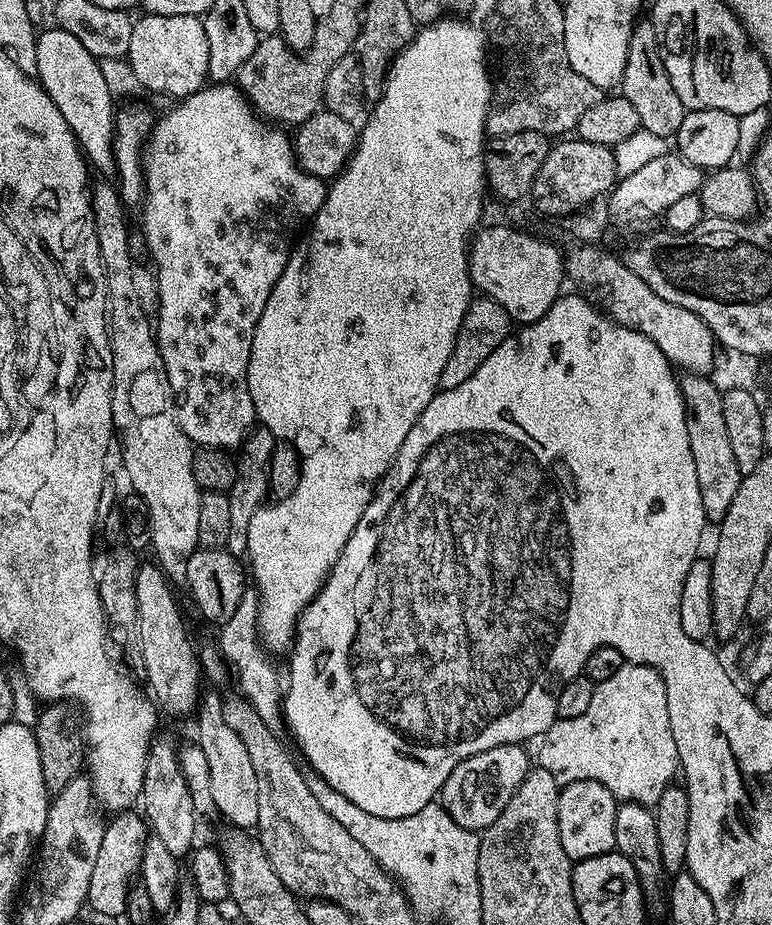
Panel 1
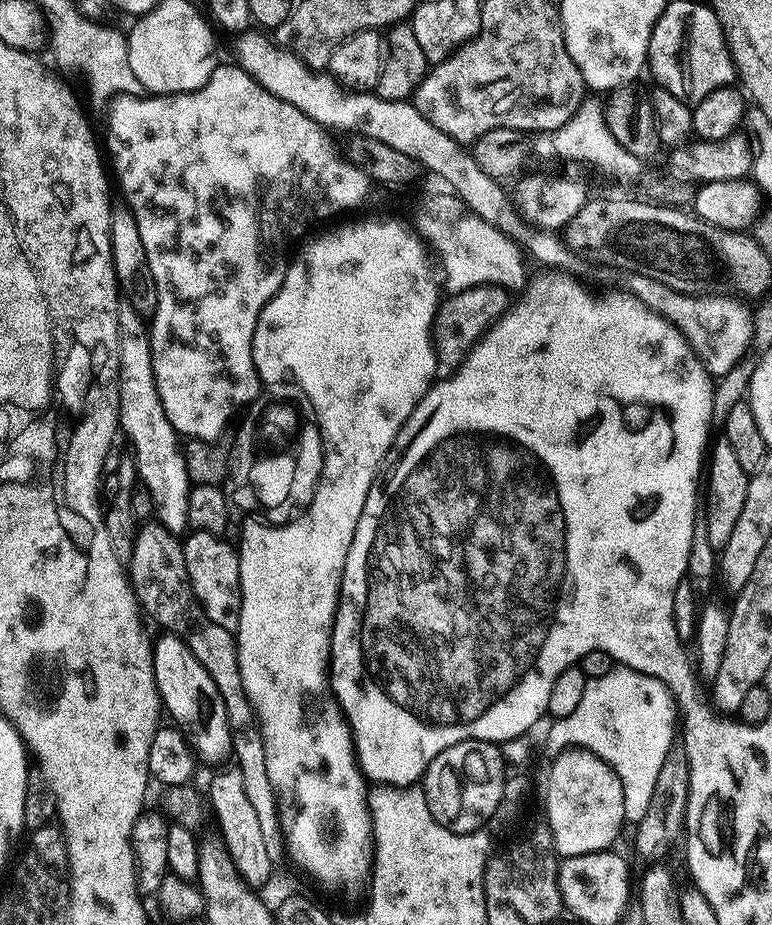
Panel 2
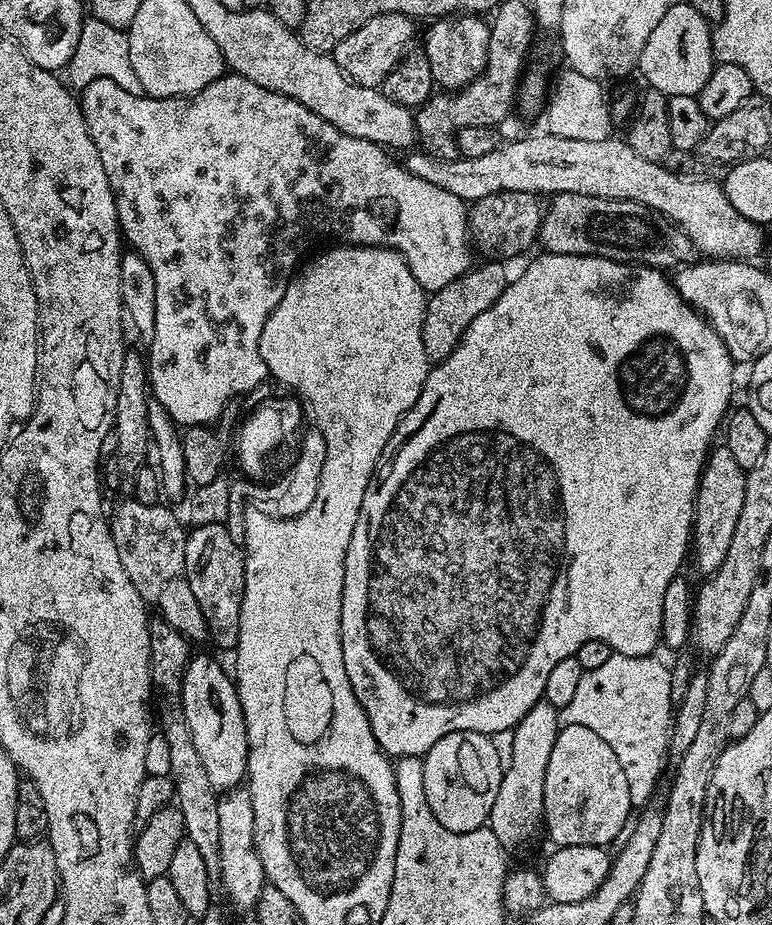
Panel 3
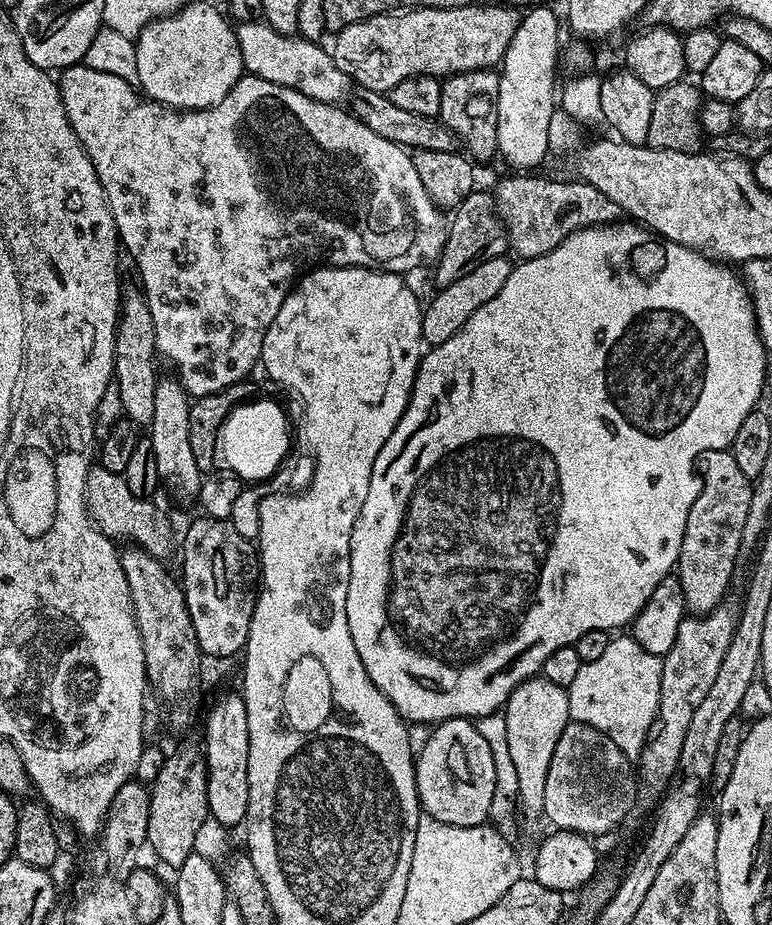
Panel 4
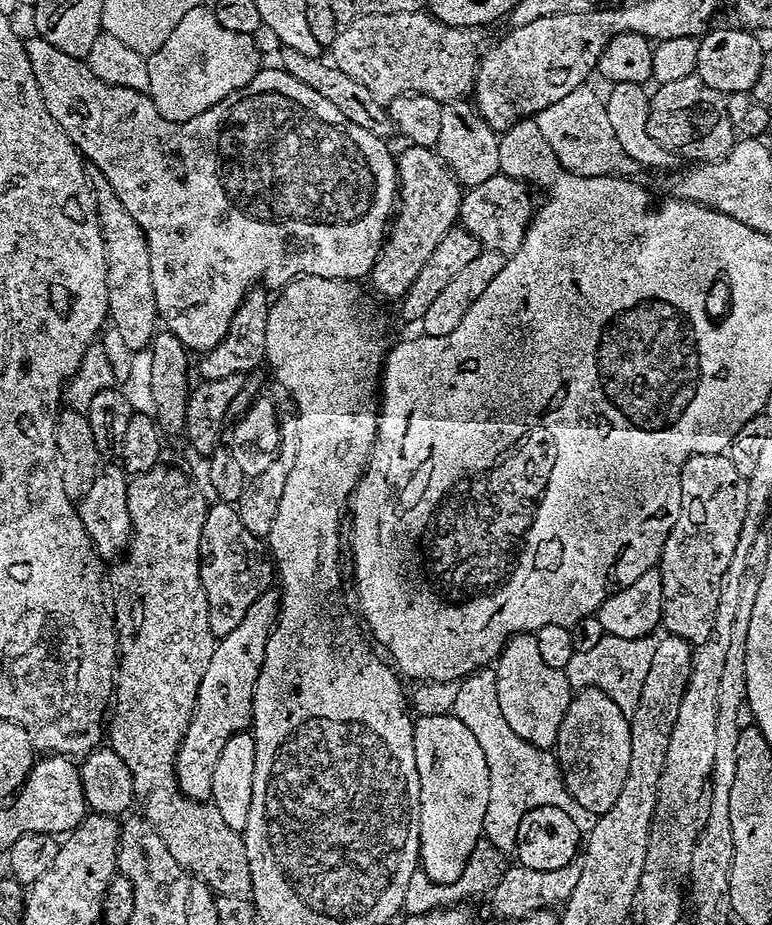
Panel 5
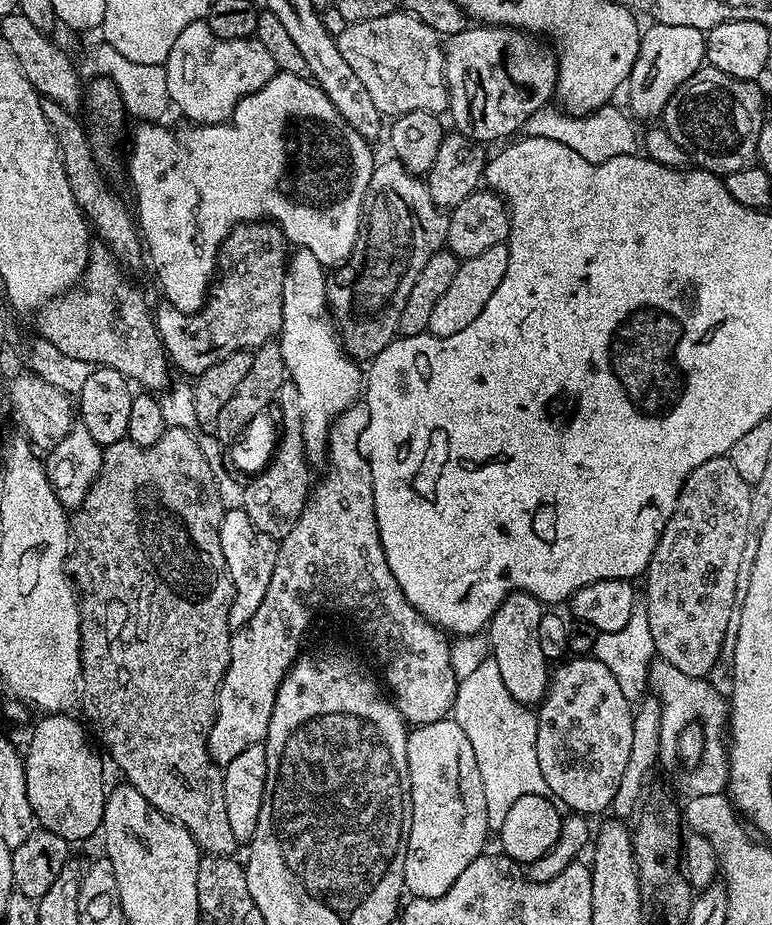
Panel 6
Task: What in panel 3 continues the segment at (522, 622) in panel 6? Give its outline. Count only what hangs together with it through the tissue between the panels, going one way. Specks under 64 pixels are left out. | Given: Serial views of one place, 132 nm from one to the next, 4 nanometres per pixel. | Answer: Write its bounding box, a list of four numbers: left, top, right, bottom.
[487,699,562,850]

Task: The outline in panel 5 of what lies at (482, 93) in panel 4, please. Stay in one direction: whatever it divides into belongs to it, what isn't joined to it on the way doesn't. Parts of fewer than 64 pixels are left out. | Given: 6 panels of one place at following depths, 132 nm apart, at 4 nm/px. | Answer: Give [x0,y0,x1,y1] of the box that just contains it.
[434,99,501,189]

